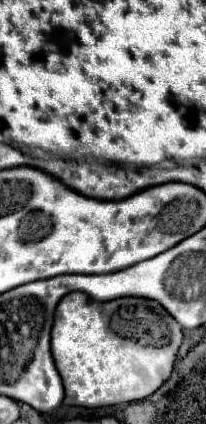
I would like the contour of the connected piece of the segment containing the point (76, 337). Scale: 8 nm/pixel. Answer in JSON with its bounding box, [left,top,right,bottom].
[52,291,182,407]

